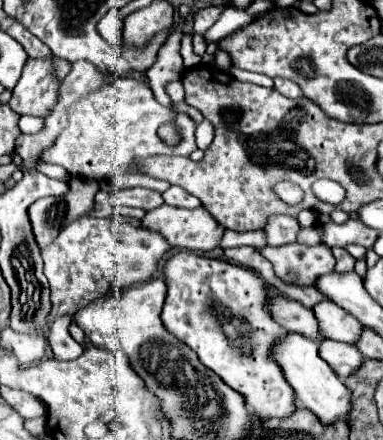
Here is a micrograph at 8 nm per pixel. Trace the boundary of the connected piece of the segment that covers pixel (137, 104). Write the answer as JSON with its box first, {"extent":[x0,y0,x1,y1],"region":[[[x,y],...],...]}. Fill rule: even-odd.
{"extent":[43,79,197,181],"region":[[[117,79],[113,83],[113,89],[107,89],[107,85],[101,91],[89,93],[83,99],[79,99],[75,105],[69,107],[69,123],[67,127],[61,131],[61,135],[55,139],[55,143],[51,147],[45,149],[43,153],[43,161],[45,163],[55,163],[61,165],[69,171],[69,175],[79,175],[79,177],[87,177],[87,179],[95,179],[95,181],[111,181],[113,177],[121,175],[121,173],[139,173],[141,169],[141,161],[153,155],[191,155],[197,145],[195,145],[195,123],[183,115],[183,113],[175,113],[163,105],[159,105],[151,93],[151,89],[147,85],[143,85],[141,81],[135,79]],[[171,123],[179,129],[181,133],[181,141],[177,145],[169,145],[159,137],[159,127]]]}

